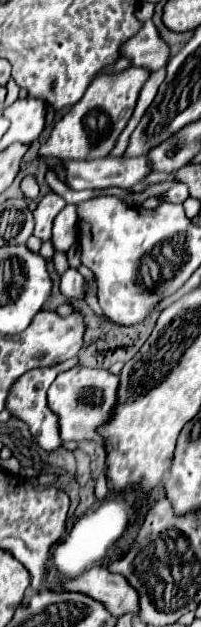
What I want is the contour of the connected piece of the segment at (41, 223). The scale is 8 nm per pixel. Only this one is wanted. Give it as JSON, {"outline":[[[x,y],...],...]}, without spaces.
{"outline":[[[47,193],[47,195],[39,201],[37,209],[33,211],[33,215],[35,215],[35,231],[33,231],[33,235],[39,237],[41,241],[51,239],[53,219],[55,219],[55,215],[57,215],[65,205],[67,205],[67,203],[65,203],[63,197],[59,197],[57,193]]]}

